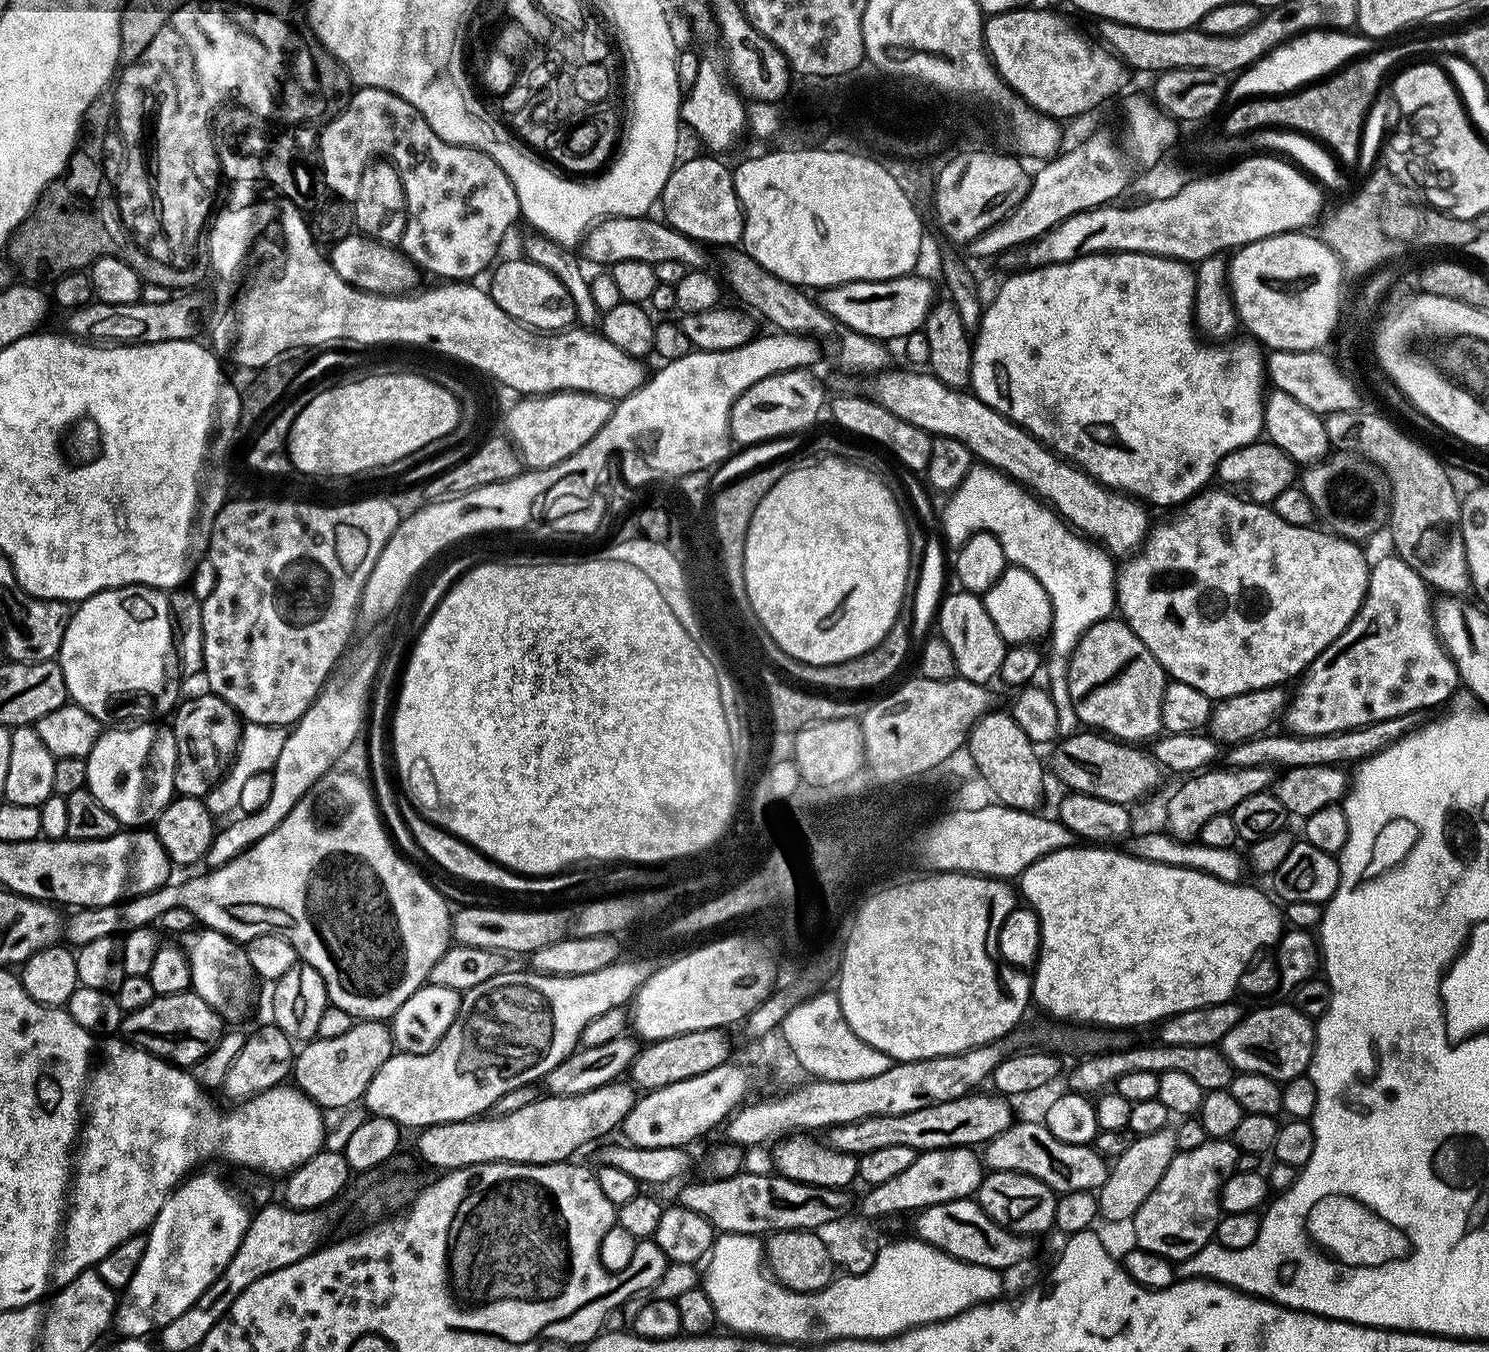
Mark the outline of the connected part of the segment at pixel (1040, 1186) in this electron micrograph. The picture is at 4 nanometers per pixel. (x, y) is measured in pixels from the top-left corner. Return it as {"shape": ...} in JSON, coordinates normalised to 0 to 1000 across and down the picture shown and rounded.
{"shape":[[[664,866],[658,874],[658,879],[654,882],[654,887],[668,905],[682,914],[696,916],[709,905],[710,882],[697,871],[686,867]]]}

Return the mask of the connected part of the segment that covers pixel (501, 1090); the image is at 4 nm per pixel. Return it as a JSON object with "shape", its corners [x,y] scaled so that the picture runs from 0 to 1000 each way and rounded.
{"shape":[[[417,709],[414,712],[407,714],[404,717],[399,717],[399,720],[367,722],[359,717],[350,717],[349,719],[338,719],[332,723],[329,723],[329,726],[324,726],[324,729],[318,729],[315,734],[310,736],[309,749],[307,750],[305,757],[302,759],[302,762],[297,768],[297,771],[294,771],[294,774],[291,777],[289,777],[283,781],[279,781],[275,778],[269,778],[263,781],[259,786],[259,788],[257,788],[257,791],[254,791],[254,794],[251,794],[251,797],[248,800],[248,803],[244,812],[244,819],[247,819],[248,820],[246,822],[249,825],[261,827],[272,835],[277,834],[276,836],[287,834],[289,831],[299,831],[300,830],[305,830],[306,828],[316,828],[327,823],[325,822],[327,820],[328,822],[334,815],[334,812],[337,812],[337,809],[340,809],[346,805],[359,803],[359,799],[360,801],[365,800],[365,795],[367,793],[372,791],[372,788],[375,788],[378,784],[381,784],[385,778],[388,777],[391,762],[394,762],[394,759],[396,756],[399,756],[399,753],[402,753],[402,750],[407,750],[407,747],[419,746],[426,737],[428,731],[433,728],[436,722],[437,722],[438,713],[430,712],[429,709],[427,709],[428,711],[418,710]]]}

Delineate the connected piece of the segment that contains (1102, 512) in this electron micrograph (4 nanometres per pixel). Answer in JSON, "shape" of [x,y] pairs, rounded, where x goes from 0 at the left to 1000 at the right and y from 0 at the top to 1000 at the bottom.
{"shape":[[[612,274],[615,275],[596,275],[594,277],[595,278],[590,279],[592,281],[588,284],[587,293],[592,300],[598,303],[598,306],[617,315],[627,323],[637,322],[646,327],[653,334],[656,341],[682,355],[694,367],[706,374],[709,381],[717,385],[723,394],[738,402],[747,412],[757,412],[772,399],[772,376],[765,369],[741,360],[738,355],[727,349],[722,343],[710,337],[704,329],[699,328],[688,317],[660,299],[654,291],[636,287],[630,279],[623,274]]]}

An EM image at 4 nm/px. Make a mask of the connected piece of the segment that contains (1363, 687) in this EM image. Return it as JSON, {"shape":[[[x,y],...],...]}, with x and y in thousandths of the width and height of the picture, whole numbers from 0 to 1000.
{"shape":[[[937,410],[929,411],[927,415],[922,416],[920,420],[919,428],[919,438],[916,441],[916,444],[913,446],[913,451],[911,452],[911,456],[904,463],[904,466],[899,472],[896,472],[896,475],[893,475],[893,478],[891,478],[891,481],[888,481],[888,484],[885,484],[885,487],[882,487],[882,490],[879,491],[875,498],[874,502],[872,504],[873,510],[869,512],[866,520],[864,524],[864,533],[868,542],[872,545],[884,544],[884,544],[896,544],[898,541],[904,541],[910,538],[916,538],[921,535],[928,534],[929,532],[936,531],[944,528],[946,526],[951,526],[953,524],[958,525],[963,524],[964,521],[967,521],[977,509],[979,509],[979,498],[978,496],[978,489],[972,484],[972,480],[968,476],[964,467],[964,457],[963,455],[963,444],[959,442],[960,439],[960,433],[956,431],[956,428],[952,425],[944,414],[941,414]]]}

